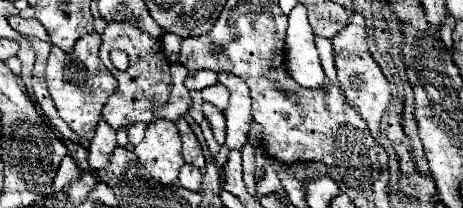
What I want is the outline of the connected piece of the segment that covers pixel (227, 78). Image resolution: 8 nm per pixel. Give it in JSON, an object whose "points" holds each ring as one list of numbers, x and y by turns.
{"points":[[219,73,219,83,229,87,229,103,225,109,226,141,229,149,241,149,249,141,251,129,251,97,247,85,231,73]]}

